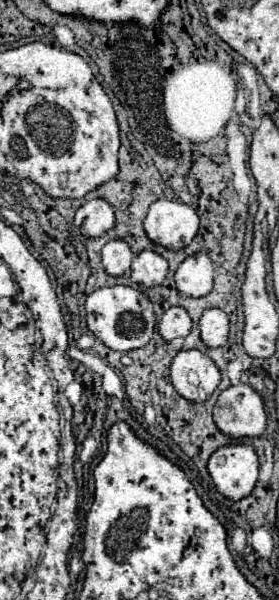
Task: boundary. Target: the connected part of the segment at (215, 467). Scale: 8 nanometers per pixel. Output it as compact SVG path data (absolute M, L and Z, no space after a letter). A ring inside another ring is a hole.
M245 444L217 448L211 454L207 468L217 490L231 500L249 496L259 476L257 452Z

